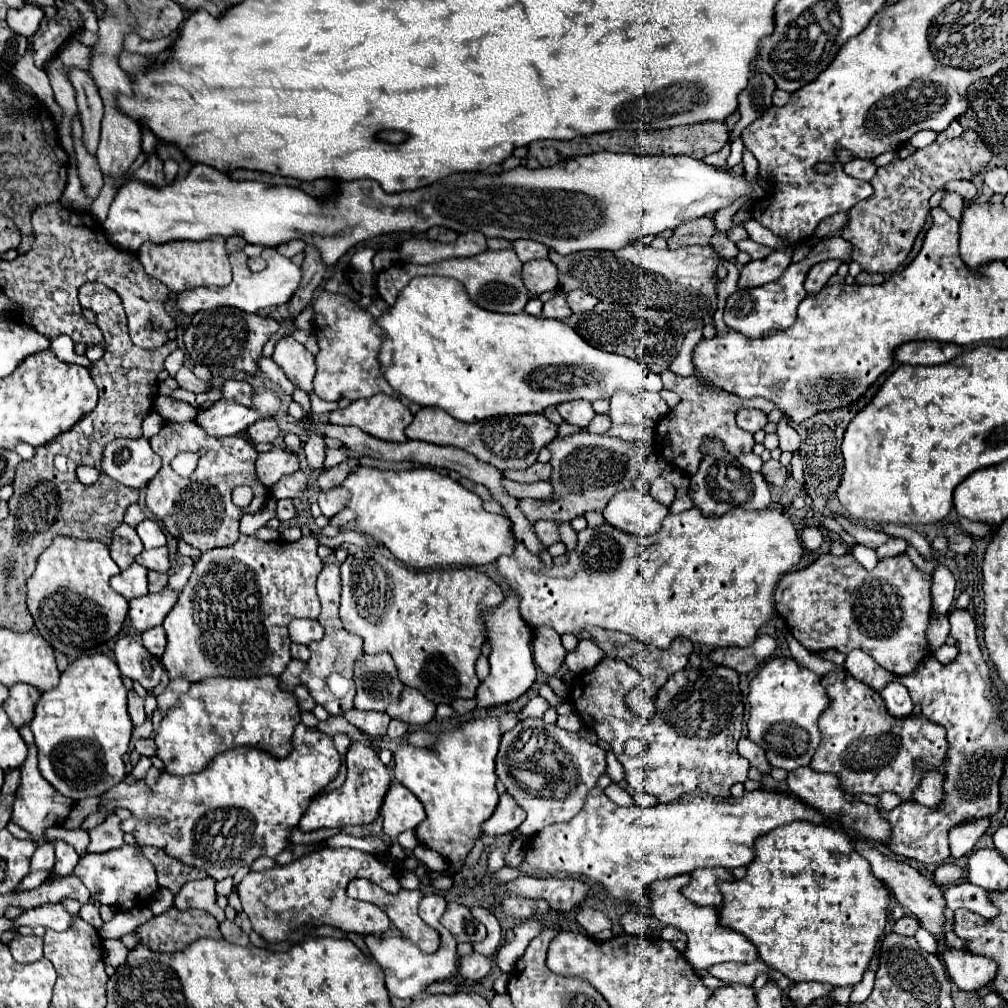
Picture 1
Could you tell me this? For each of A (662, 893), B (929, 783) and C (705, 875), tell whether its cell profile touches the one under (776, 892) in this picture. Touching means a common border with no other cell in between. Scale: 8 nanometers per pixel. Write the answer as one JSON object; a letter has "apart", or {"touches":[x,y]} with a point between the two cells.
{"A":{"touches":[738,932]},"B":"apart","C":{"touches":[720,891]}}

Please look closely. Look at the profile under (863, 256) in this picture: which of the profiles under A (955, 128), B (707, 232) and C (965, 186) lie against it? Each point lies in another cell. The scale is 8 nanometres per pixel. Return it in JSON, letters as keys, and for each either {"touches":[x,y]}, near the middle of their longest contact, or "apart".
{"A":{"touches":[949,138]},"B":"apart","C":{"touches":[957,179]}}

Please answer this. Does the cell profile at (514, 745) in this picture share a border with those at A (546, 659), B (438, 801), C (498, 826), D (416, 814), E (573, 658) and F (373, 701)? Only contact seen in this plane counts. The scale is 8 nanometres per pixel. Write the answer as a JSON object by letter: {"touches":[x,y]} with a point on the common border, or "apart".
{"A":"apart","B":{"touches":[496,755]},"C":{"touches":[520,806]},"D":"apart","E":"apart","F":"apart"}

